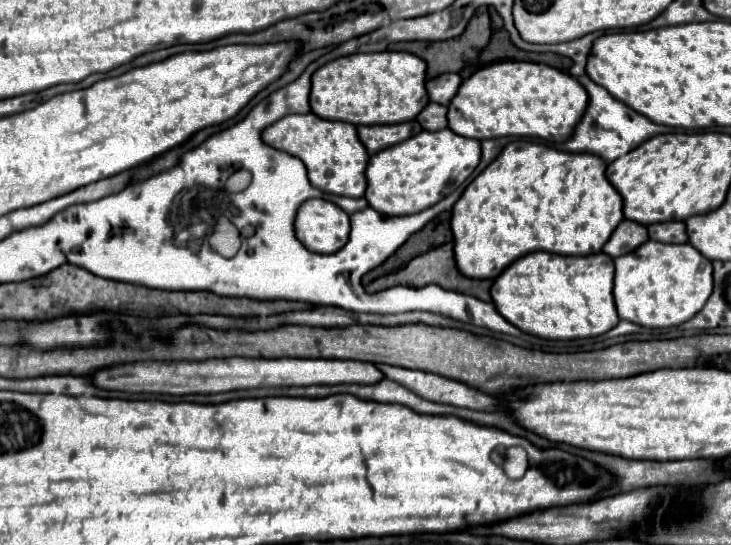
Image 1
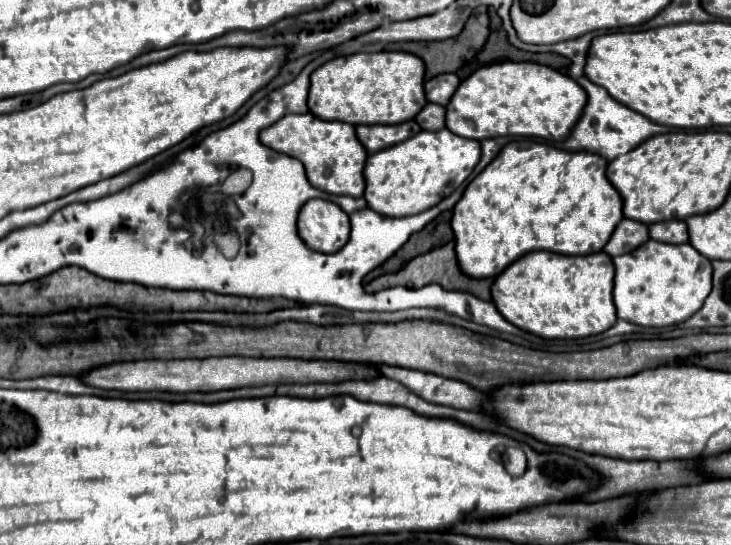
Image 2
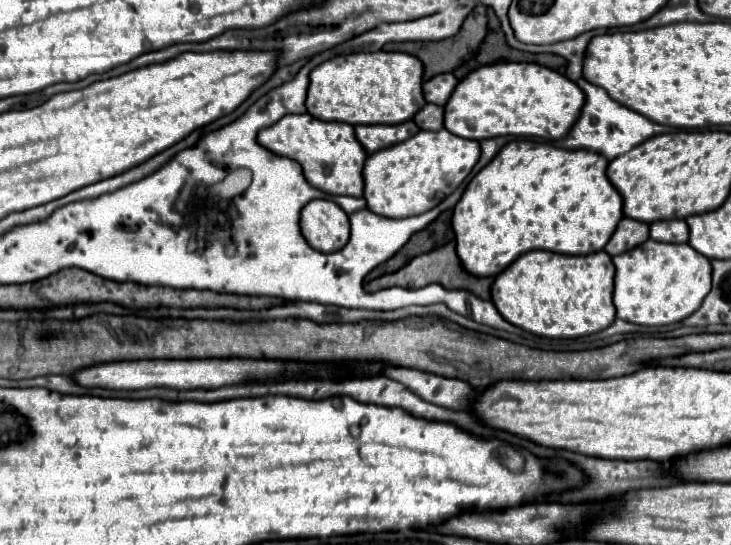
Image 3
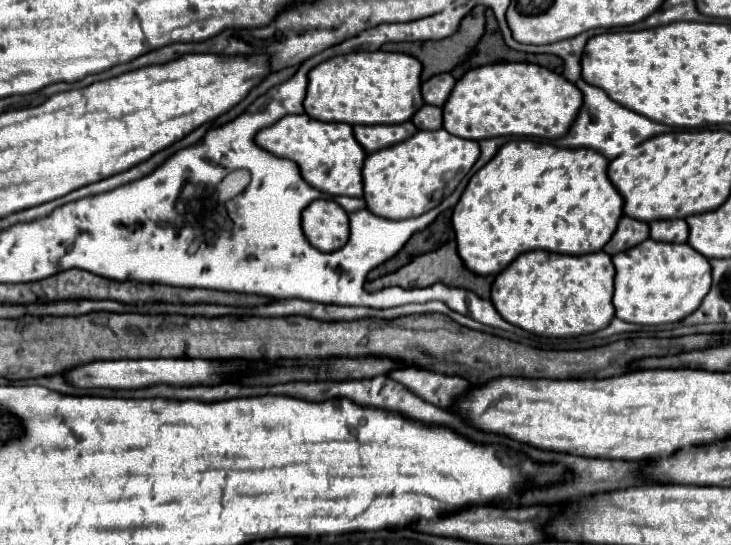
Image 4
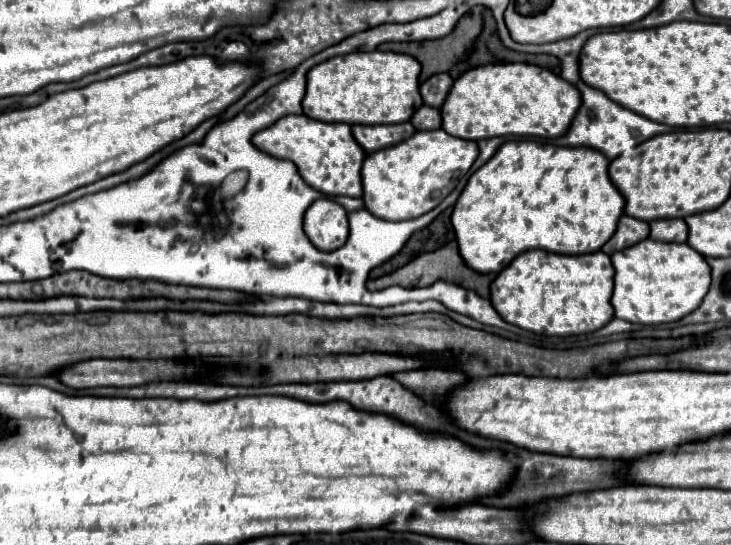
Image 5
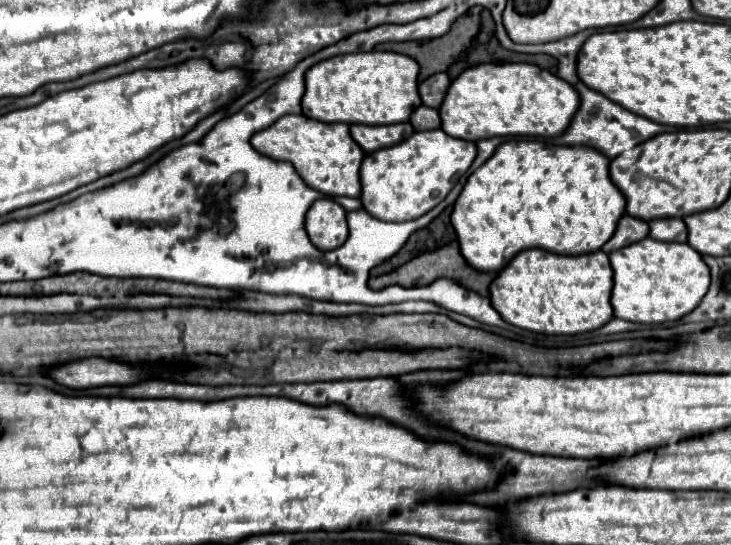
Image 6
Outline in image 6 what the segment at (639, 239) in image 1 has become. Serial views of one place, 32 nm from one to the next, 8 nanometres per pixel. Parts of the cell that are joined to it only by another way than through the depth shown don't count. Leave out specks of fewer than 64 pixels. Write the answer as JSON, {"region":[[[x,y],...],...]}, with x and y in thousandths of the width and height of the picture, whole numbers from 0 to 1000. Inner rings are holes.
{"region":[[[854,393],[845,407],[845,418],[843,418],[840,433],[824,451],[824,459],[832,466],[837,459],[854,455],[856,448],[867,448],[870,440],[878,440],[884,433],[886,433],[886,407]]]}

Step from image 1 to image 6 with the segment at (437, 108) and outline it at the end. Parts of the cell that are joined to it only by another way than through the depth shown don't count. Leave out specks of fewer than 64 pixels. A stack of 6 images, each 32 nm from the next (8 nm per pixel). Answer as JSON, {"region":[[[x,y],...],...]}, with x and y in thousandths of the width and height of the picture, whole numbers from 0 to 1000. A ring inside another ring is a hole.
{"region":[[[575,194],[564,206],[561,228],[566,231],[566,239],[594,239],[594,235],[602,235],[602,209],[594,198]]]}

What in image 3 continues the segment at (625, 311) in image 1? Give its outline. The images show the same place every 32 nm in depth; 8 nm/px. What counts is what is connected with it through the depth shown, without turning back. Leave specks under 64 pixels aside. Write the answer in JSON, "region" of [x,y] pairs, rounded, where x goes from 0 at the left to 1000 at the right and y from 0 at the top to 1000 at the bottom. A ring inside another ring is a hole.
{"region":[[[884,440],[862,462],[837,473],[845,488],[845,517],[840,510],[840,561],[845,543],[845,583],[878,594],[908,598],[933,591],[958,565],[971,528],[974,488],[966,470],[958,470],[944,448],[911,448]]]}

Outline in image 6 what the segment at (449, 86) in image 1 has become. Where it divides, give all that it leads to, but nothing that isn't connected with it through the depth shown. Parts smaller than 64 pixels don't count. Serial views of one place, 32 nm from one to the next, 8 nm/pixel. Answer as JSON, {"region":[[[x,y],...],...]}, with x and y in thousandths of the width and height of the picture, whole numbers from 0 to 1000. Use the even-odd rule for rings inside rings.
{"region":[[[607,132],[591,136],[588,143],[583,143],[583,147],[572,158],[577,191],[580,191],[580,194],[588,194],[588,198],[602,198],[613,158],[616,158],[616,143],[613,143]]]}

